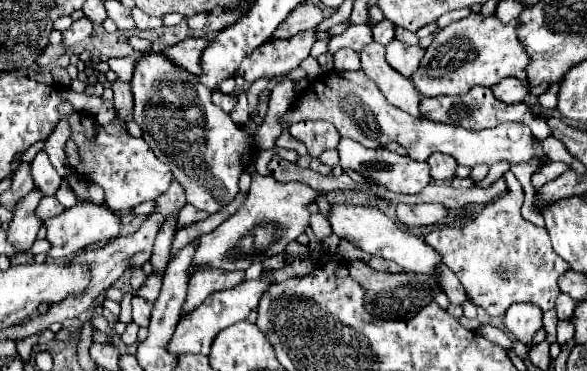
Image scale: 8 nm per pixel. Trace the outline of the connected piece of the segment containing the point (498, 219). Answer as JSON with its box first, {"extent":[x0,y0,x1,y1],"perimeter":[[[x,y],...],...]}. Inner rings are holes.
{"extent":[425,171,569,317],"perimeter":[[[511,171],[505,175],[505,181],[505,195],[487,203],[473,223],[459,229],[437,227],[425,235],[425,241],[441,253],[443,263],[457,275],[465,287],[467,299],[485,309],[487,315],[503,317],[513,303],[533,303],[541,311],[549,311],[559,293],[557,279],[569,271],[569,265],[553,251],[547,229],[521,217],[523,187]]]}

